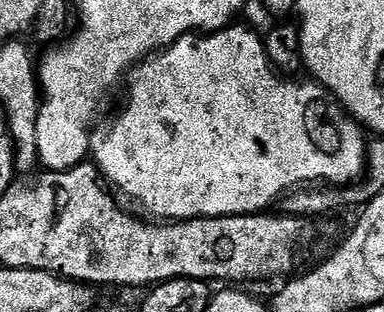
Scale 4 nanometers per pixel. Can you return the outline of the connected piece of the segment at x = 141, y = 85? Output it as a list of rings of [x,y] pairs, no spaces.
[[[231,24],[224,30],[213,32],[195,32],[185,34],[164,50],[138,63],[128,74],[130,91],[126,94],[126,103],[118,114],[118,119],[111,124],[110,130],[99,129],[92,138],[92,161],[102,173],[103,179],[123,199],[131,198],[138,206],[147,210],[154,220],[167,222],[186,222],[190,218],[215,218],[216,216],[240,216],[241,214],[260,214],[269,211],[283,194],[292,190],[309,187],[311,184],[329,184],[342,188],[353,184],[363,177],[366,168],[367,135],[347,114],[345,108],[334,99],[330,91],[313,80],[294,82],[293,77],[283,76],[275,70],[268,60],[262,38],[245,24]]]

